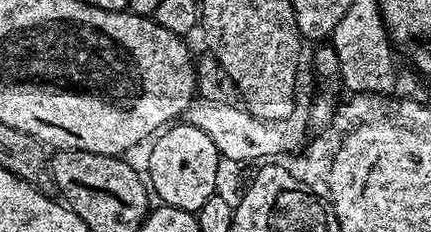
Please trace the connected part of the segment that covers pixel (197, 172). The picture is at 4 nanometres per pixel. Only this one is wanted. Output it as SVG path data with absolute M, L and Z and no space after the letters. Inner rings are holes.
M179 122L156 135L151 146L151 153L147 156L147 172L151 175L149 184L151 188L155 187L156 194L163 199L160 201L166 207L196 213L201 206L205 206L205 202L209 202L211 196L216 195L215 183L219 180L221 157L213 138L209 138L205 130Z

